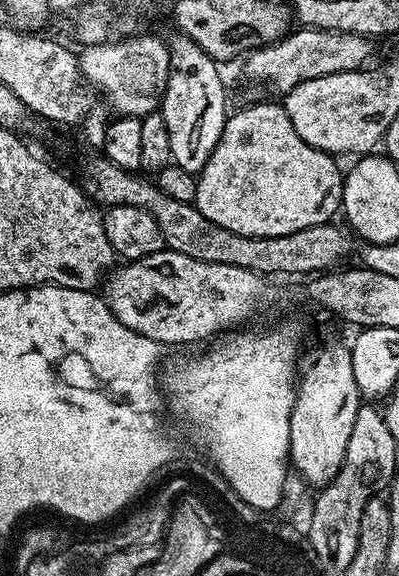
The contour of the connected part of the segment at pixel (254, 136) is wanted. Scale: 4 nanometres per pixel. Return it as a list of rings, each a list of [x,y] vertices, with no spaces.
[[[278,102],[275,103],[255,103],[252,107],[243,107],[240,111],[232,110],[225,121],[225,129],[221,133],[221,141],[213,149],[209,161],[205,161],[202,171],[198,172],[195,184],[197,193],[195,194],[195,208],[201,213],[201,217],[209,217],[213,225],[221,225],[221,229],[229,229],[229,233],[241,233],[241,237],[285,237],[285,233],[297,233],[301,229],[316,227],[322,223],[331,223],[334,215],[340,214],[344,206],[343,201],[343,181],[344,172],[339,172],[336,156],[326,155],[321,149],[313,149],[301,137],[297,137],[297,129],[293,129],[293,121],[289,121],[289,113]]]

